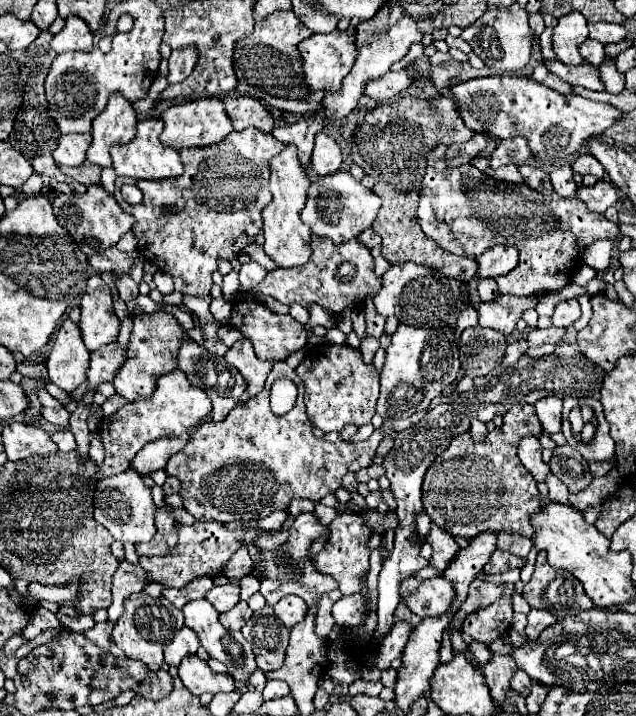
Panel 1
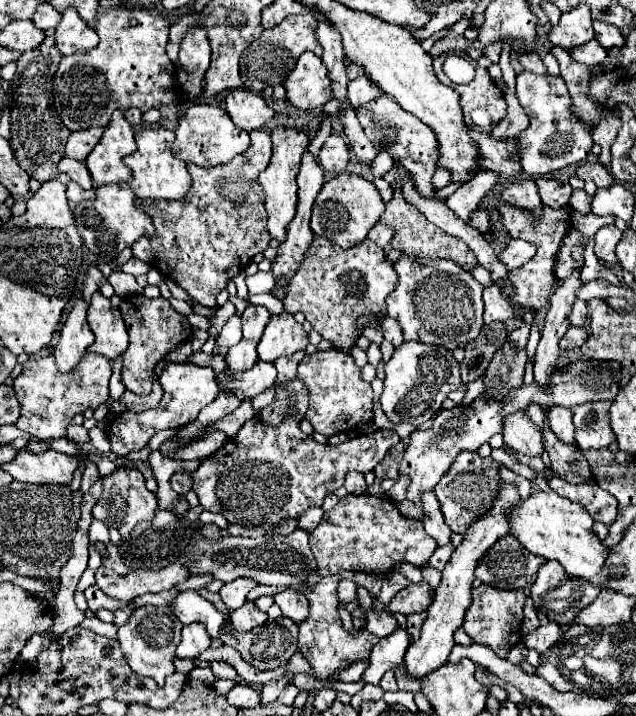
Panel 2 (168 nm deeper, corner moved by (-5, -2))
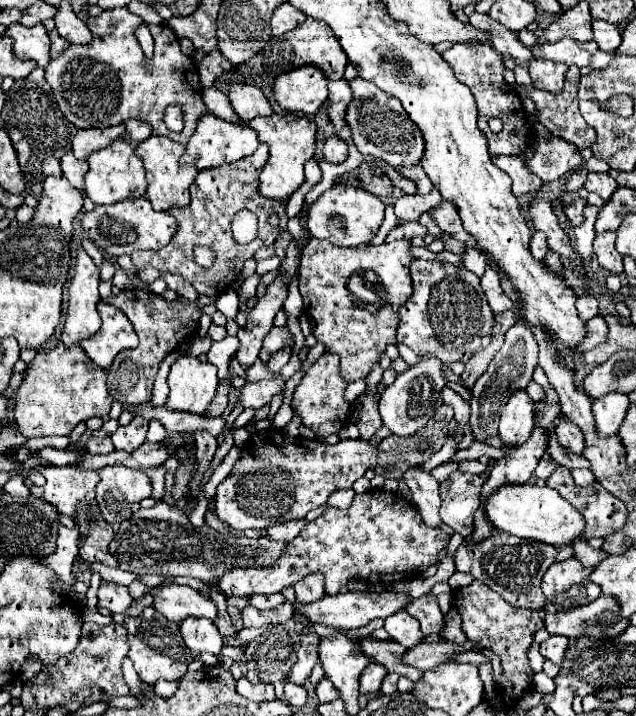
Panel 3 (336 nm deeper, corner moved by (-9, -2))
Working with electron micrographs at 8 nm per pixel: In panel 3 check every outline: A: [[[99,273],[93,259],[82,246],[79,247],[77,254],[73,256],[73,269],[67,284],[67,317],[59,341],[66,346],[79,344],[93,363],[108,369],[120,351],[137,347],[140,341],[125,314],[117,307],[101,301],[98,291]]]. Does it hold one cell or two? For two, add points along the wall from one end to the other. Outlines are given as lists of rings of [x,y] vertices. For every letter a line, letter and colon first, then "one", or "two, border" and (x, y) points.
A: two, border (101, 301), (96, 306), (96, 311), (101, 320), (100, 326), (92, 335), (77, 343)

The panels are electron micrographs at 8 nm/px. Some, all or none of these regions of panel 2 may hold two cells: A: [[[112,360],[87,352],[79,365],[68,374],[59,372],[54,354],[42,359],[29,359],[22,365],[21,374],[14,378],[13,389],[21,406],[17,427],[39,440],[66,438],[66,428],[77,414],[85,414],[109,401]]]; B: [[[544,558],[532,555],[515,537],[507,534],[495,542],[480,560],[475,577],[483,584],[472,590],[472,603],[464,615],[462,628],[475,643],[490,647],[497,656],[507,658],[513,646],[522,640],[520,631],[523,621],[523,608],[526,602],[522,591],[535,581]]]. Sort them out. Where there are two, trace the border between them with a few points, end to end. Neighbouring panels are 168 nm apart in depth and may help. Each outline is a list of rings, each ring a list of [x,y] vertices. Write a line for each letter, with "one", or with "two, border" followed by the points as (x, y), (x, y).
A: one
B: two, border (483, 584), (491, 584), (500, 589), (519, 588), (521, 590)

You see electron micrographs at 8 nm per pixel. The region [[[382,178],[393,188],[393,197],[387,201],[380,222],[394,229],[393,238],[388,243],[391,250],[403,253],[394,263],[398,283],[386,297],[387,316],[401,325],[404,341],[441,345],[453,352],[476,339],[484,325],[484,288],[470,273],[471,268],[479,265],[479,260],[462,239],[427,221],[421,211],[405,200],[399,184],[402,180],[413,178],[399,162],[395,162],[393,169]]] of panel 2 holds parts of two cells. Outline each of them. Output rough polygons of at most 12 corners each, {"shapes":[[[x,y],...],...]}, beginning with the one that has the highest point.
{"shapes":[[[399,162],[382,177],[393,188],[380,222],[388,245],[418,259],[448,259],[470,271],[479,260],[462,239],[424,218],[399,184]],[[403,255],[387,316],[453,352],[484,325],[483,287],[448,259]]]}

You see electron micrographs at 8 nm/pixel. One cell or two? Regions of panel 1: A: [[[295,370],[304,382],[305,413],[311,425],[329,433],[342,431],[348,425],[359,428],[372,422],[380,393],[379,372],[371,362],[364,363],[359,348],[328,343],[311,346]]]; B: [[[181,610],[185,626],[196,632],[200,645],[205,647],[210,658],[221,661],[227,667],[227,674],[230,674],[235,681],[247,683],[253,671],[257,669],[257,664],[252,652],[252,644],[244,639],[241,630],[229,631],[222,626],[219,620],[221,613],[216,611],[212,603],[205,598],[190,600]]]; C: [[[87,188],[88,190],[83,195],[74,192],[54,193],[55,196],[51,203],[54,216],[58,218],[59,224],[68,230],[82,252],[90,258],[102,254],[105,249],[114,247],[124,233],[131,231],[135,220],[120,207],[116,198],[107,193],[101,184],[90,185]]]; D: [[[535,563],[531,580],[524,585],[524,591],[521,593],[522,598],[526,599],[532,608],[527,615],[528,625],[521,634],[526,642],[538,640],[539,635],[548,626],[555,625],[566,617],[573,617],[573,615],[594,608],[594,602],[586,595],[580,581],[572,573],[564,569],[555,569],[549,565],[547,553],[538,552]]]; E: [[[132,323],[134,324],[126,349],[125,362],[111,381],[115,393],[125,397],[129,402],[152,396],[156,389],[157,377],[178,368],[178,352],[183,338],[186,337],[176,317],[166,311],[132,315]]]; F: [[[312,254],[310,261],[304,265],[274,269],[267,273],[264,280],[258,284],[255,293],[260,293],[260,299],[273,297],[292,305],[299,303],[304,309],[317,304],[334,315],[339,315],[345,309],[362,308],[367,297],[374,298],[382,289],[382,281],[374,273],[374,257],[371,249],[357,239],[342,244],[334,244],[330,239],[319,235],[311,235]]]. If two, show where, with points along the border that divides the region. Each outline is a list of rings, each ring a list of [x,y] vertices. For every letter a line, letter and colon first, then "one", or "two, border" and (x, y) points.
A: one
B: one
C: one
D: two, border (532, 608), (548, 610), (558, 620)
E: one
F: one

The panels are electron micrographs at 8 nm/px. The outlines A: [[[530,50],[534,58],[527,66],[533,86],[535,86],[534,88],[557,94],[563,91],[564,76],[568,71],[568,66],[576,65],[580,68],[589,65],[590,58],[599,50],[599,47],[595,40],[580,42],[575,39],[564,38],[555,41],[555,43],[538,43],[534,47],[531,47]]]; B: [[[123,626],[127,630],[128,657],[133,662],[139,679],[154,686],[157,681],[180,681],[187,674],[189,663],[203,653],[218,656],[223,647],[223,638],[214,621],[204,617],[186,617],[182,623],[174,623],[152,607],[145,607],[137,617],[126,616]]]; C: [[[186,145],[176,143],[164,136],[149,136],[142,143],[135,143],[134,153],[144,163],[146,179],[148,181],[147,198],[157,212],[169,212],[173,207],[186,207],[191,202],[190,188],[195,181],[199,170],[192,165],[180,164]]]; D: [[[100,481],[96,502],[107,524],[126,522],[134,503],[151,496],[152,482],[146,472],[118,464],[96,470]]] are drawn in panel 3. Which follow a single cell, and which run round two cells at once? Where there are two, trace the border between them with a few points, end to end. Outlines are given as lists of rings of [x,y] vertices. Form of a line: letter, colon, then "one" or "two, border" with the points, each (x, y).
A: two, border (534, 58), (564, 62), (568, 65)
B: two, border (178, 623), (182, 641), (195, 656)
C: one
D: one

